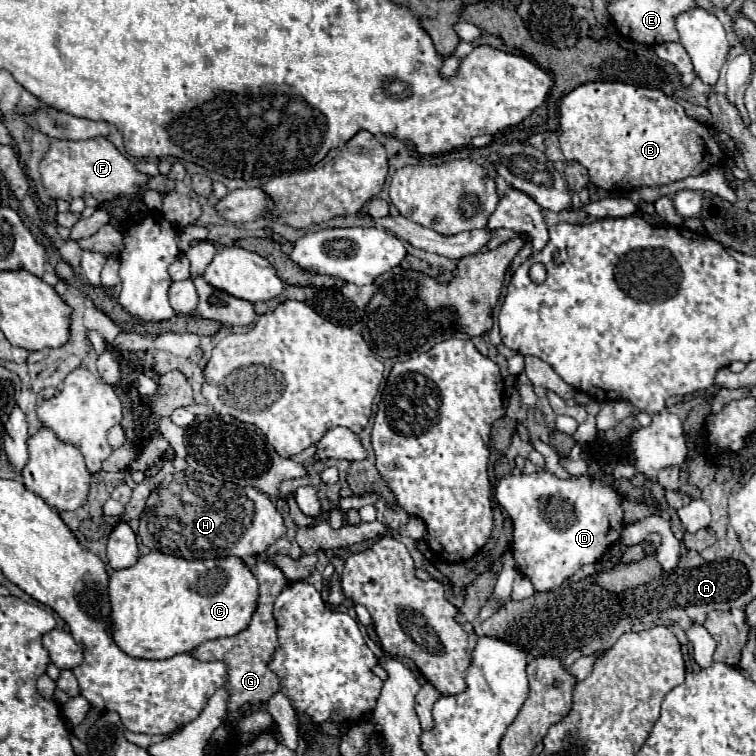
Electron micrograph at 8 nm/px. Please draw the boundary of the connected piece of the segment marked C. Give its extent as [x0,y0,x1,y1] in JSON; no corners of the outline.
[109,552,257,660]

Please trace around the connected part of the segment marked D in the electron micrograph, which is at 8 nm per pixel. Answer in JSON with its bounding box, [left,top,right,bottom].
[495,456,625,590]

